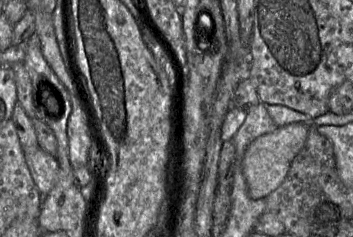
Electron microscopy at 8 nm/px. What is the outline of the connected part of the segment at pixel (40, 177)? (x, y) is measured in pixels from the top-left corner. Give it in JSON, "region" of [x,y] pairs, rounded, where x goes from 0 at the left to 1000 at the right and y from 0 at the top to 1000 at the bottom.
{"region":[[[113,620],[68,624],[71,675],[88,743],[119,831],[130,827],[153,789],[167,726],[167,696],[156,667]]]}

